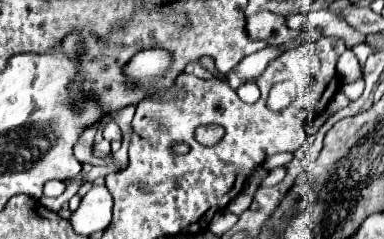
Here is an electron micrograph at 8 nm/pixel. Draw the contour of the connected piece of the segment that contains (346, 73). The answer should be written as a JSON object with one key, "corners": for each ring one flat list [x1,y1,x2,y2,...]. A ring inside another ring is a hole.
{"corners":[[347,50,347,54,343,54,343,58,339,58,337,72,339,72,343,82,355,82,361,76,359,60,355,58,355,54,351,50]]}

